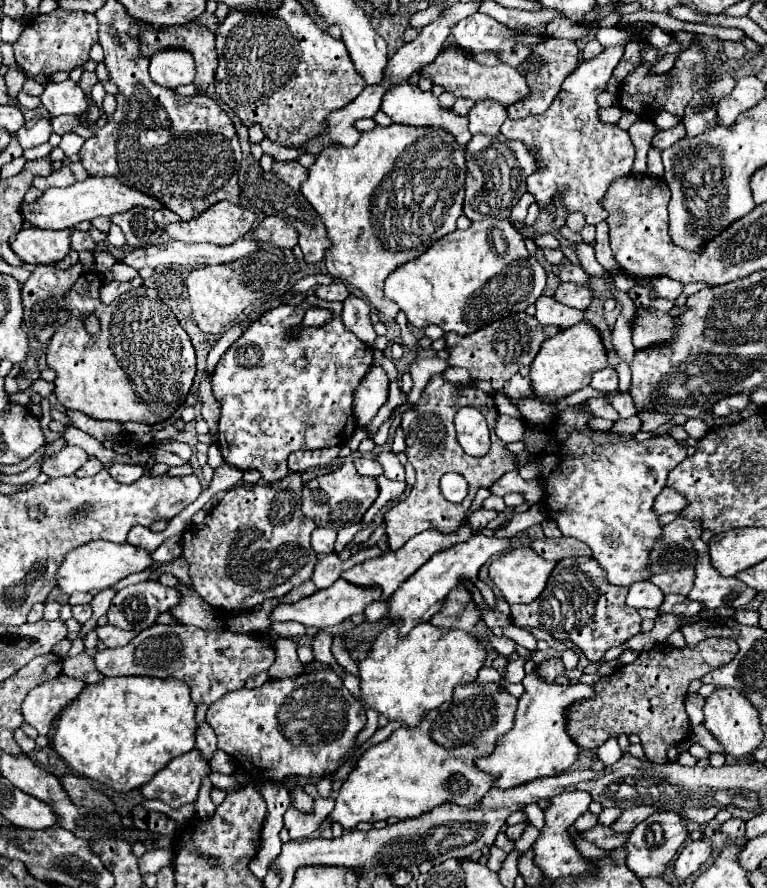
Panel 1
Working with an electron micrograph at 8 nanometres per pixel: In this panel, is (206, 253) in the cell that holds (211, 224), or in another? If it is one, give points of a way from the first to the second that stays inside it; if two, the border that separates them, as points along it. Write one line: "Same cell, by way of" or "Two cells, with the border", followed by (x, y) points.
Two cells, with the border (166, 239), (182, 241), (188, 244), (210, 243), (217, 244), (218, 246), (227, 246), (236, 242), (236, 240), (245, 237), (245, 235), (250, 234)

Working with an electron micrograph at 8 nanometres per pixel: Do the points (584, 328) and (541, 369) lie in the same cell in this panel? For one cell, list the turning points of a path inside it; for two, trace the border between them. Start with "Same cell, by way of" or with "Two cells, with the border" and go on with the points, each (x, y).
Same cell, by way of (541, 370)

